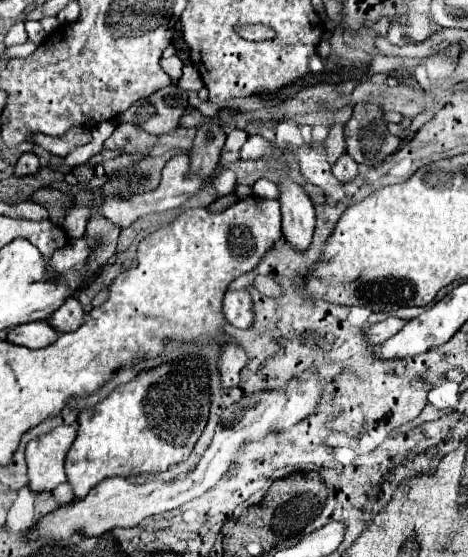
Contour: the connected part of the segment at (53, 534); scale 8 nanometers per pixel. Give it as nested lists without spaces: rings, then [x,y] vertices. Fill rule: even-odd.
[[[330,362],[330,364],[308,368],[302,376],[292,378],[286,384],[286,390],[272,388],[272,390],[254,392],[250,396],[242,396],[236,404],[228,406],[222,412],[222,418],[216,426],[216,434],[214,434],[212,444],[202,454],[196,468],[192,472],[188,472],[184,478],[180,478],[180,480],[146,480],[142,484],[134,484],[128,478],[110,476],[110,478],[102,480],[100,484],[96,484],[82,500],[74,500],[66,506],[56,508],[54,512],[46,514],[34,526],[30,538],[62,540],[72,534],[102,536],[108,530],[132,528],[132,526],[138,526],[148,516],[180,508],[188,500],[202,496],[206,490],[210,490],[236,464],[236,454],[244,444],[250,444],[254,440],[264,440],[270,432],[290,430],[296,424],[300,424],[304,418],[314,414],[320,404],[326,380],[332,380],[342,372],[344,372],[344,366],[340,362]]]

